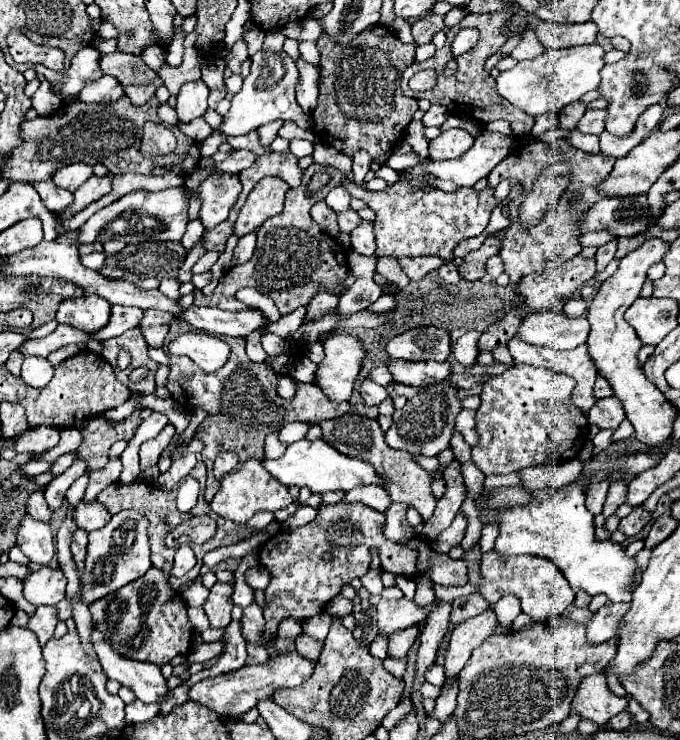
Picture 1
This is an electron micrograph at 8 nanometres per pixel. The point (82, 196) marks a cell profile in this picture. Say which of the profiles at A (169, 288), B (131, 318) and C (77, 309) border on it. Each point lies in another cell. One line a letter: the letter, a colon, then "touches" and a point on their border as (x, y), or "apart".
A: apart
B: apart
C: apart

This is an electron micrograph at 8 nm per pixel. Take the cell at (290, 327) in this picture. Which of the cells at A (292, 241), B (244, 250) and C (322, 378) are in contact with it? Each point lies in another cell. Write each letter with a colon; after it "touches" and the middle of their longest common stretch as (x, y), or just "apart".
A: touches (295, 309)
B: apart
C: apart

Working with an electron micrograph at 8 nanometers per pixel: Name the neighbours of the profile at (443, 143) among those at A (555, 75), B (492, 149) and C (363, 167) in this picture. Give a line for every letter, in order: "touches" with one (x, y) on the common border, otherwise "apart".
A: apart
B: touches (453, 158)
C: apart

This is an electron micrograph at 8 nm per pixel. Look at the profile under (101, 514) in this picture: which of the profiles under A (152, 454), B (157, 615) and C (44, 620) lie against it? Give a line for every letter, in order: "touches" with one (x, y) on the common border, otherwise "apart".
A: apart
B: apart
C: apart

